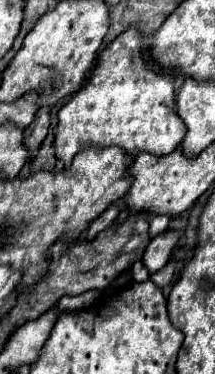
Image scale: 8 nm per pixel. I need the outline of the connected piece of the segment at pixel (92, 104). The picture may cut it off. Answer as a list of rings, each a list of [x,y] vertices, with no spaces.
[[[134,26],[106,46],[88,82],[60,108],[54,136],[54,156],[68,168],[72,158],[90,148],[118,146],[126,154],[150,152],[166,156],[184,140],[186,126],[176,116],[174,80],[166,72],[154,72],[140,52],[140,30]]]

